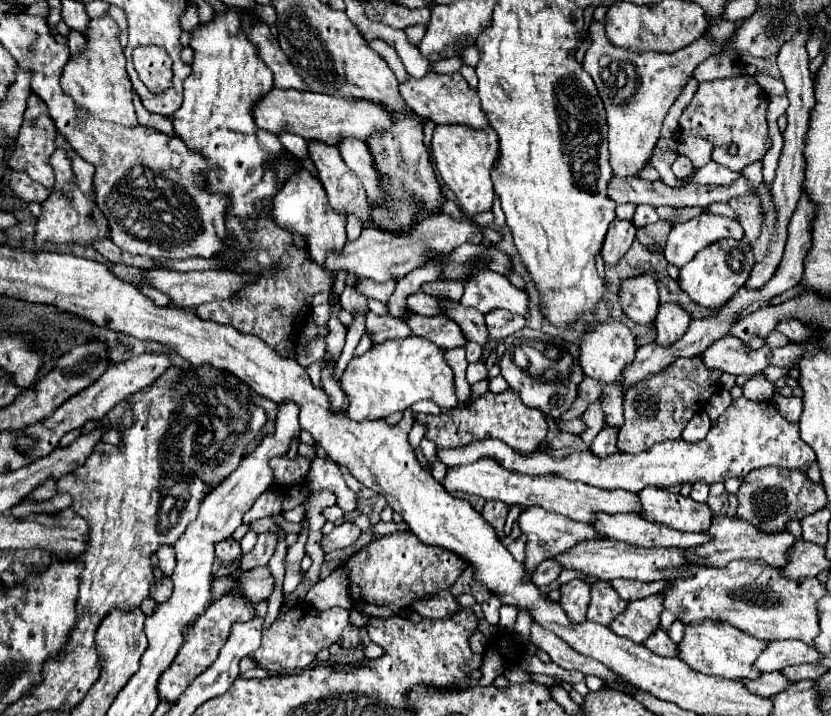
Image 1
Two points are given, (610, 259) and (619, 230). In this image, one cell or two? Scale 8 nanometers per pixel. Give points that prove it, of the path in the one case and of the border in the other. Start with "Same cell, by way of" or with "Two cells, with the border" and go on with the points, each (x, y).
Same cell, by way of (613, 255)

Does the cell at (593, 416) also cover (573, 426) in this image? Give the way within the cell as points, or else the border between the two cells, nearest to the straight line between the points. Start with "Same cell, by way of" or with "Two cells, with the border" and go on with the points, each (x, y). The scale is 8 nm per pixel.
Two cells, with the border (579, 436), (586, 430), (586, 426), (580, 418)

